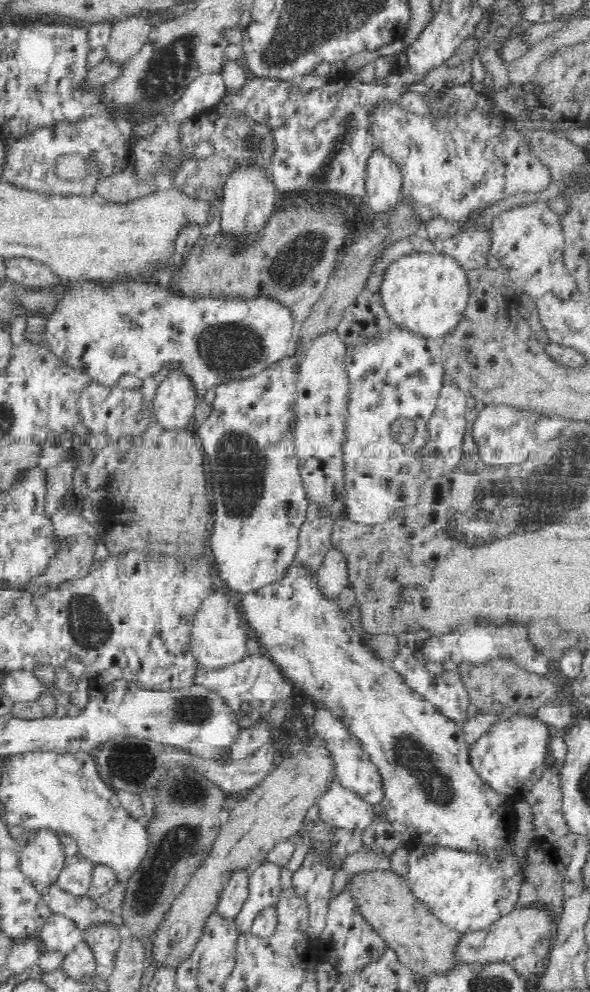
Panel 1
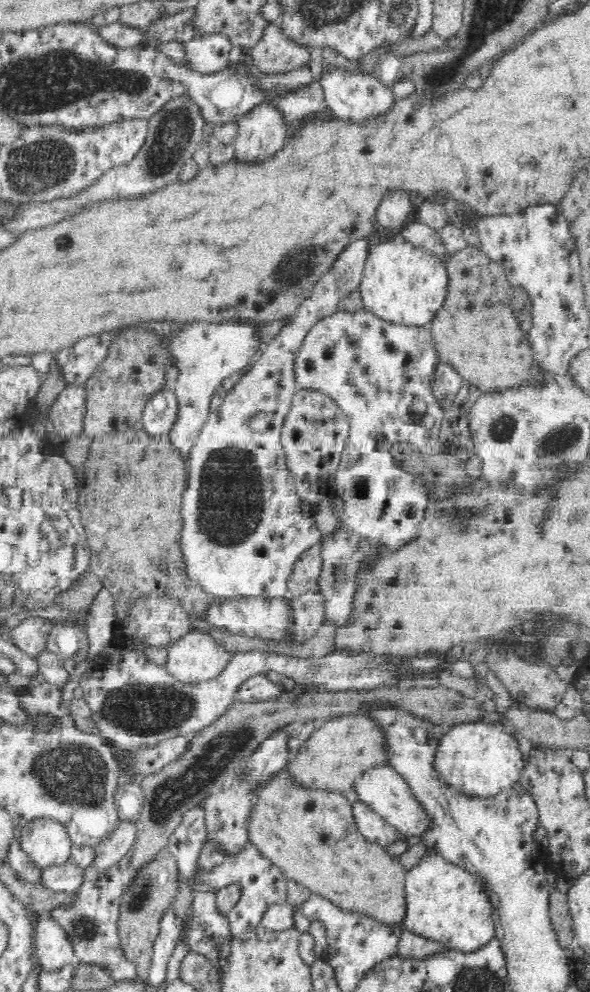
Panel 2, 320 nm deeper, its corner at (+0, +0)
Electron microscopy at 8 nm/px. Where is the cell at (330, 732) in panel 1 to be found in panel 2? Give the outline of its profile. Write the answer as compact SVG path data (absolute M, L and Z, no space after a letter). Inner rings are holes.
M388 765L374 766L366 772L360 773L353 784L358 798L378 813L387 824L394 826L397 831L409 838L410 841L421 837L430 828L430 818L427 818L422 807L411 794L406 781Z

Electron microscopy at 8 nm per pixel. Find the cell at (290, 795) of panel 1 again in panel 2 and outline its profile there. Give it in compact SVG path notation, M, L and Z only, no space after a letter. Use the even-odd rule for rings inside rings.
M361 714L347 715L320 723L310 738L298 748L298 754L287 762L288 780L296 788L342 792L353 788L355 778L374 766L388 765L381 742L380 729Z

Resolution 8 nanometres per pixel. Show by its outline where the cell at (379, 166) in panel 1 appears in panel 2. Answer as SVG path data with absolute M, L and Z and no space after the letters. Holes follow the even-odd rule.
M400 190L384 194L380 206L376 208L376 225L397 231L410 222L412 214L410 195Z

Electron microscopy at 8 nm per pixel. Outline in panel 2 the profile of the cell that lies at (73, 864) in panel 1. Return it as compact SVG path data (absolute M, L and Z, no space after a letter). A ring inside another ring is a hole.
M70 860L42 869L42 885L58 893L78 891L84 883L85 870Z

